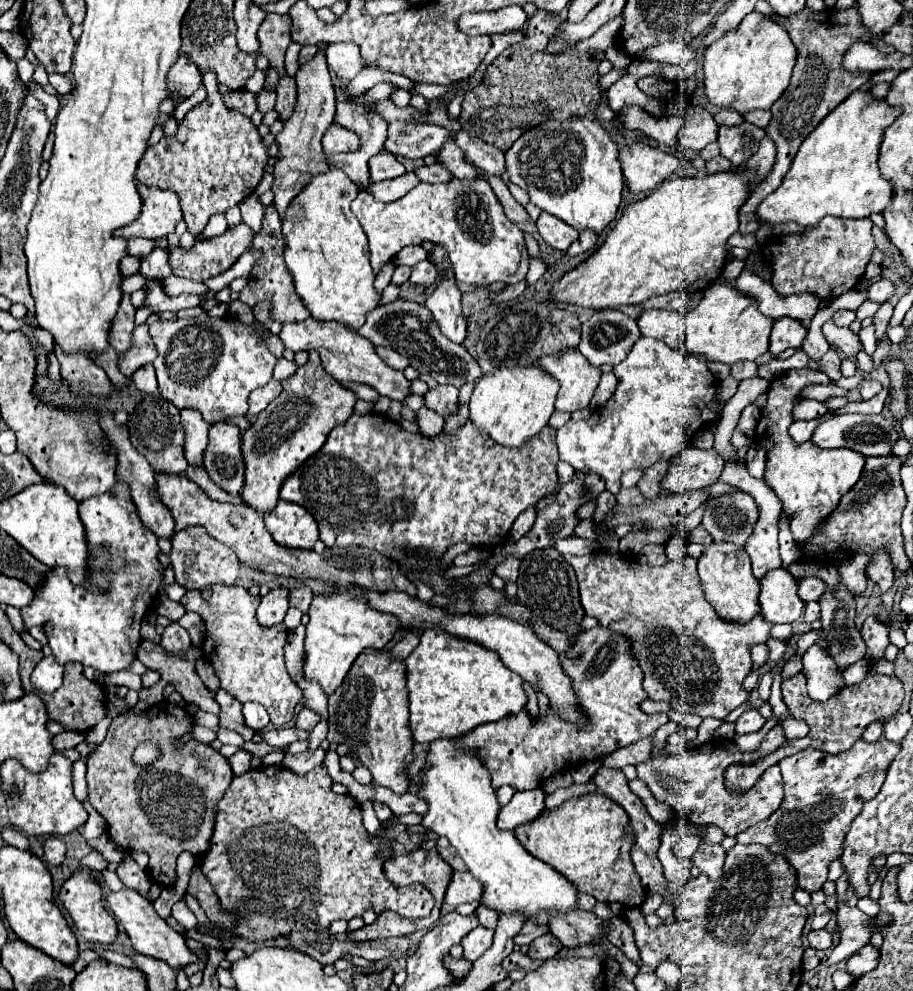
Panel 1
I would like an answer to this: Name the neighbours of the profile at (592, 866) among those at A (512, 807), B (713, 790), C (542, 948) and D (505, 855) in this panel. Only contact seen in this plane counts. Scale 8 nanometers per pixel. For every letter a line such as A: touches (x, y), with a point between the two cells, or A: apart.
A: touches (531, 820)
B: apart
C: apart
D: touches (545, 862)

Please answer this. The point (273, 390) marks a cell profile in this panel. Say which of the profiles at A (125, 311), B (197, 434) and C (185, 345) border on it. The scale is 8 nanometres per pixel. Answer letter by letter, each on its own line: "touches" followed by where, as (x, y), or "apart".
A: apart
B: apart
C: touches (251, 392)

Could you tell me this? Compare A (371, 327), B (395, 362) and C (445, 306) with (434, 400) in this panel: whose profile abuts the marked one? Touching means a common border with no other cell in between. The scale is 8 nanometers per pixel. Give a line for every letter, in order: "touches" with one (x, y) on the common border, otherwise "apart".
A: touches (449, 385)
B: apart
C: apart

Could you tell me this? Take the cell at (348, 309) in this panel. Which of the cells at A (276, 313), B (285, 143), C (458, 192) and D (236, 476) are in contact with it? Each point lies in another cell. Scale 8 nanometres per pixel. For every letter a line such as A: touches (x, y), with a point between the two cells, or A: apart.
A: touches (289, 270)
B: touches (302, 190)
C: touches (363, 231)
D: apart

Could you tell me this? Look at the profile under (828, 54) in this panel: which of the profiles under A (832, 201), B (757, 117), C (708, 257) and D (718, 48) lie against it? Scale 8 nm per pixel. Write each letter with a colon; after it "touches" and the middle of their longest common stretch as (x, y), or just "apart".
A: touches (797, 151)
B: touches (770, 119)
C: touches (741, 206)
D: touches (796, 56)

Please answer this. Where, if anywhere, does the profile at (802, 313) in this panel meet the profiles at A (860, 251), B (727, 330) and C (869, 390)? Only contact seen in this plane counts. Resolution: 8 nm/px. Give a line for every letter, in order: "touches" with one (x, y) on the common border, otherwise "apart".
A: touches (794, 293)
B: touches (747, 297)
C: apart

